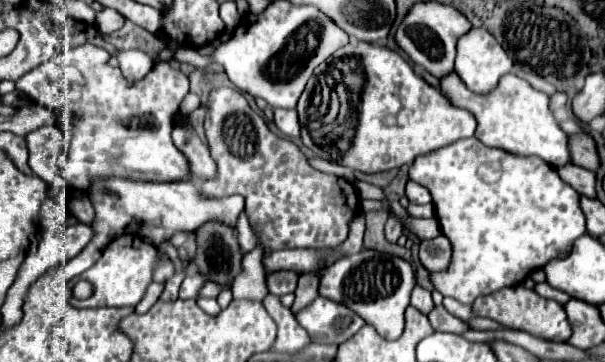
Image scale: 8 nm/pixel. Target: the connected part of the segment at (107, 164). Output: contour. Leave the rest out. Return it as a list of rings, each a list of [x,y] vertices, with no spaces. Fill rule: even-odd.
[[[82,44],[68,52],[58,54],[56,58],[40,64],[24,78],[18,80],[18,88],[34,102],[52,108],[58,114],[58,126],[70,130],[72,138],[68,144],[68,160],[64,166],[66,182],[76,190],[86,190],[92,182],[92,176],[128,176],[136,180],[186,180],[188,168],[184,154],[172,144],[170,132],[174,116],[182,98],[188,94],[188,78],[182,70],[172,68],[168,62],[156,62],[152,70],[136,84],[130,84],[120,68],[106,64],[108,54],[104,48],[94,44]],[[68,112],[74,112],[74,120],[68,118]]]

